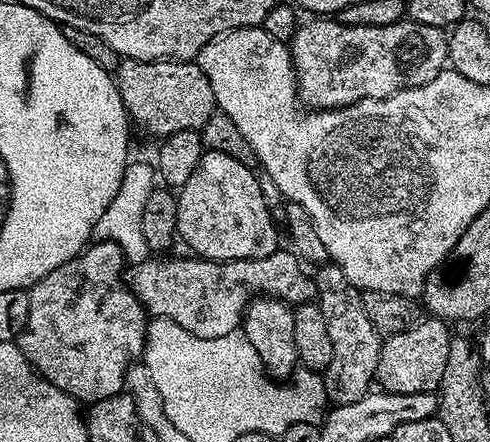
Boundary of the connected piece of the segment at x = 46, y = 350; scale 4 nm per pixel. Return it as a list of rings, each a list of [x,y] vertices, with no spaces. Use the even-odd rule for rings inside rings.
[[[93,241],[75,258],[54,268],[54,272],[31,287],[28,296],[30,316],[26,316],[24,330],[18,339],[20,350],[41,378],[81,404],[101,402],[121,393],[125,389],[124,375],[129,365],[144,353],[145,308],[133,298],[131,289],[121,279],[121,283],[116,279],[120,273],[125,273],[124,262],[126,255],[120,246],[113,242]]]

